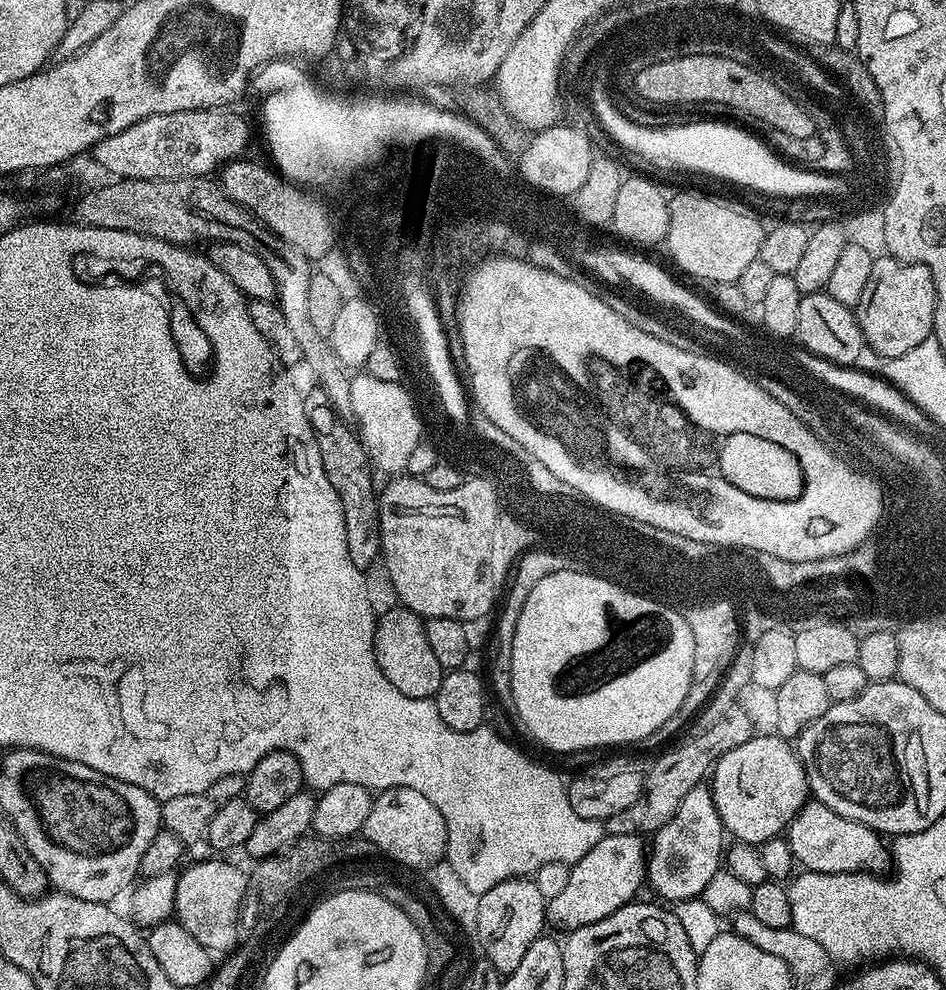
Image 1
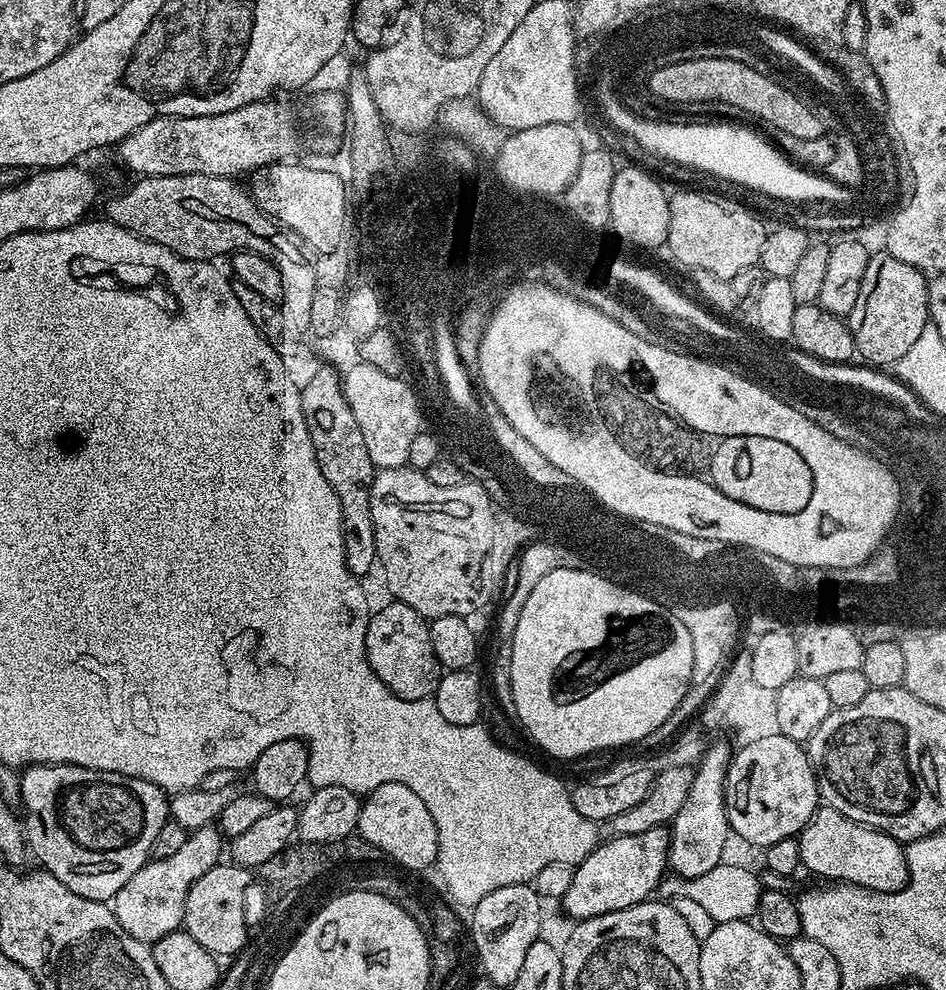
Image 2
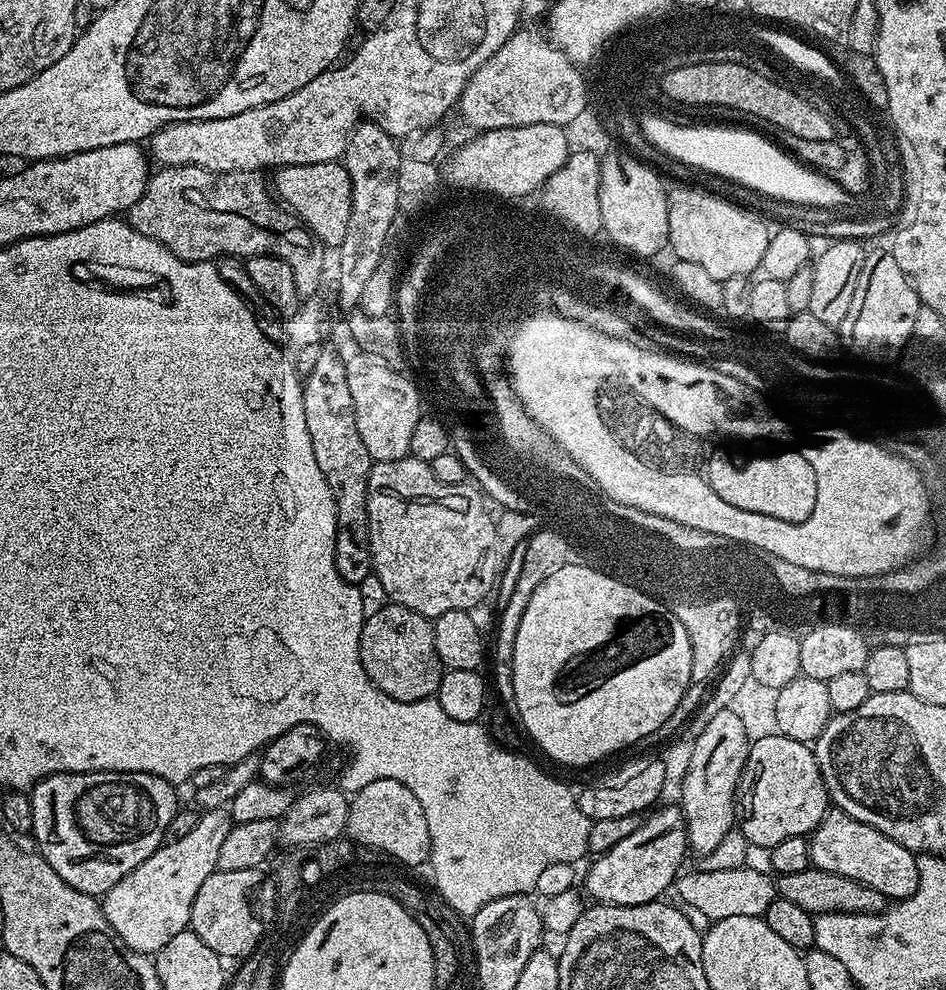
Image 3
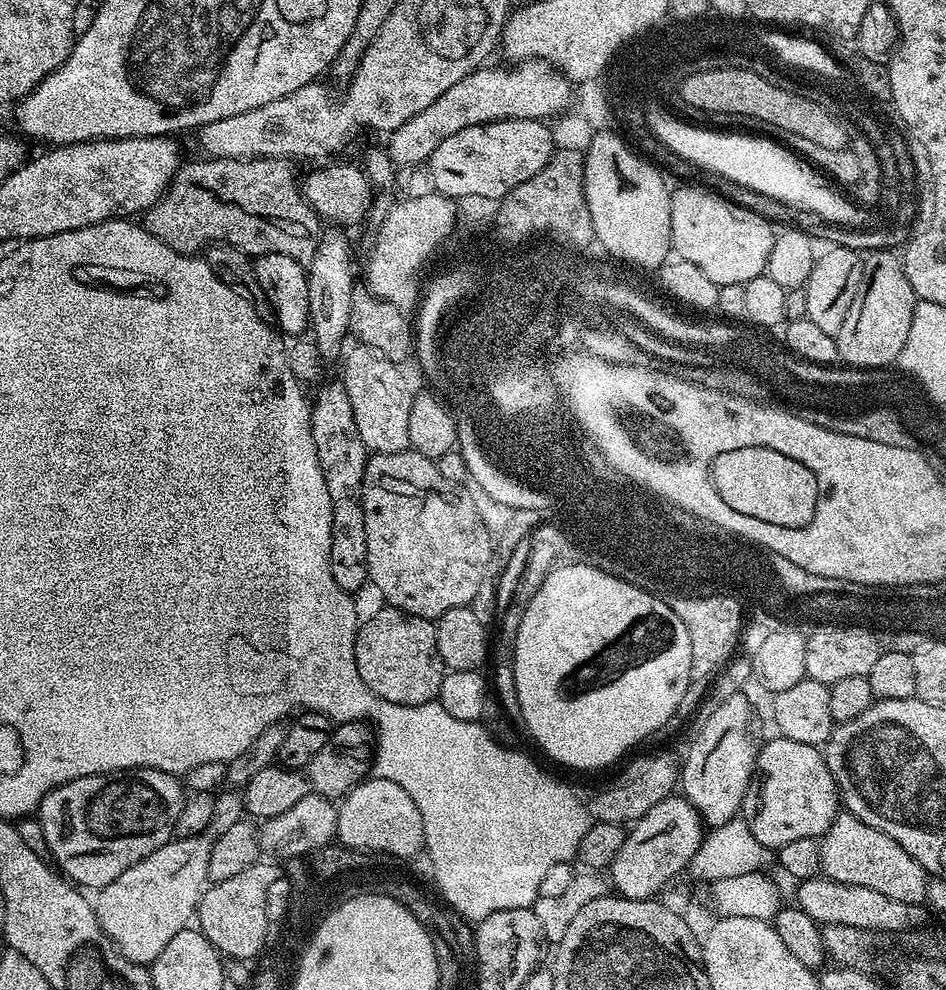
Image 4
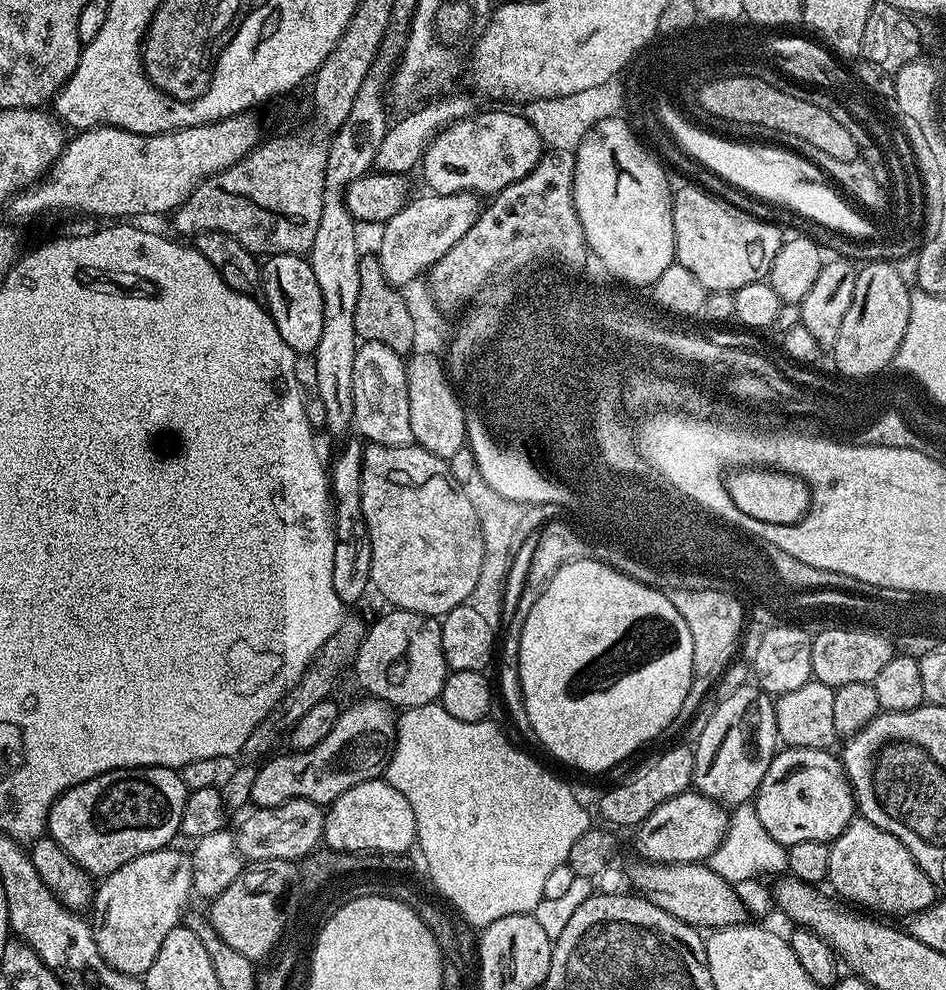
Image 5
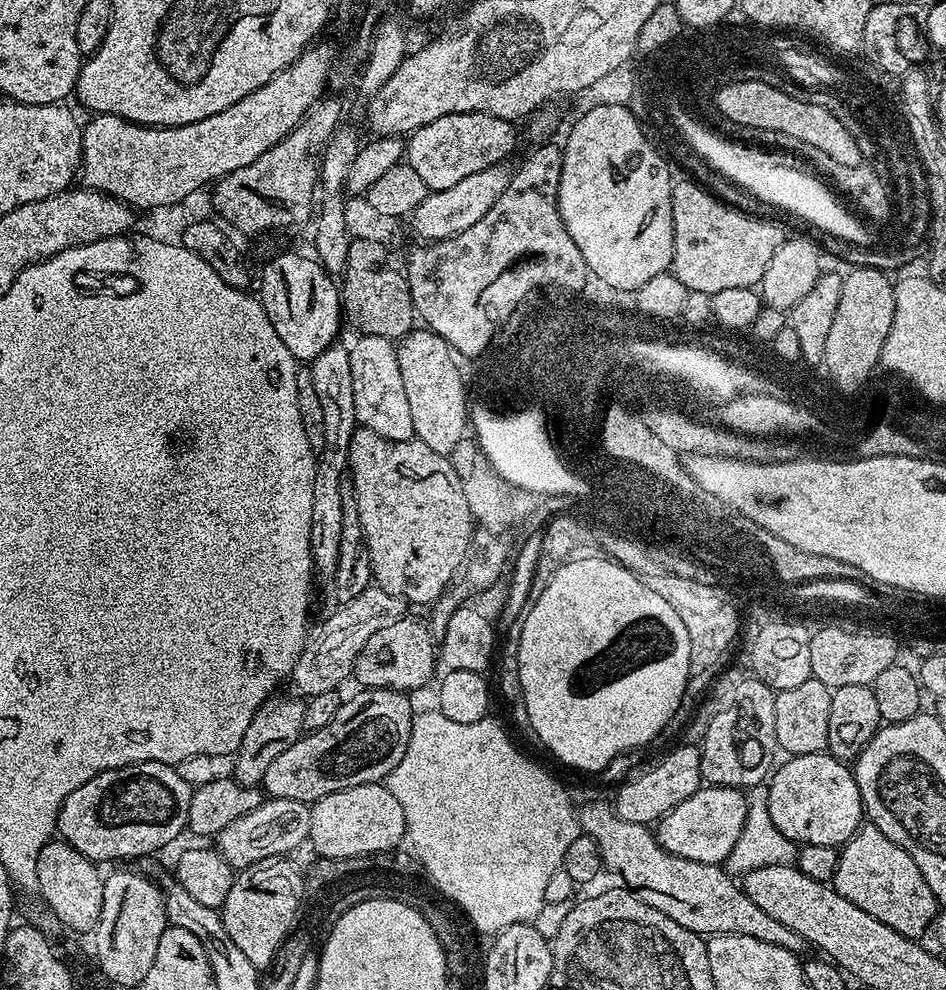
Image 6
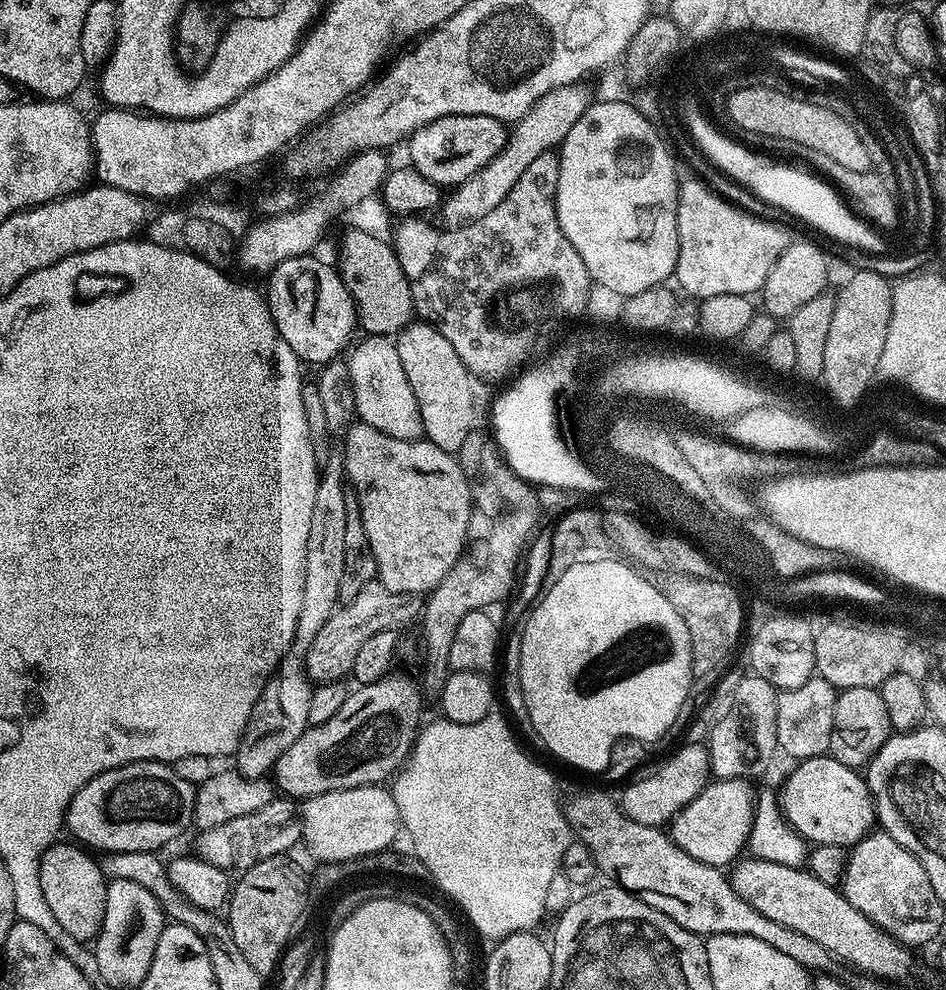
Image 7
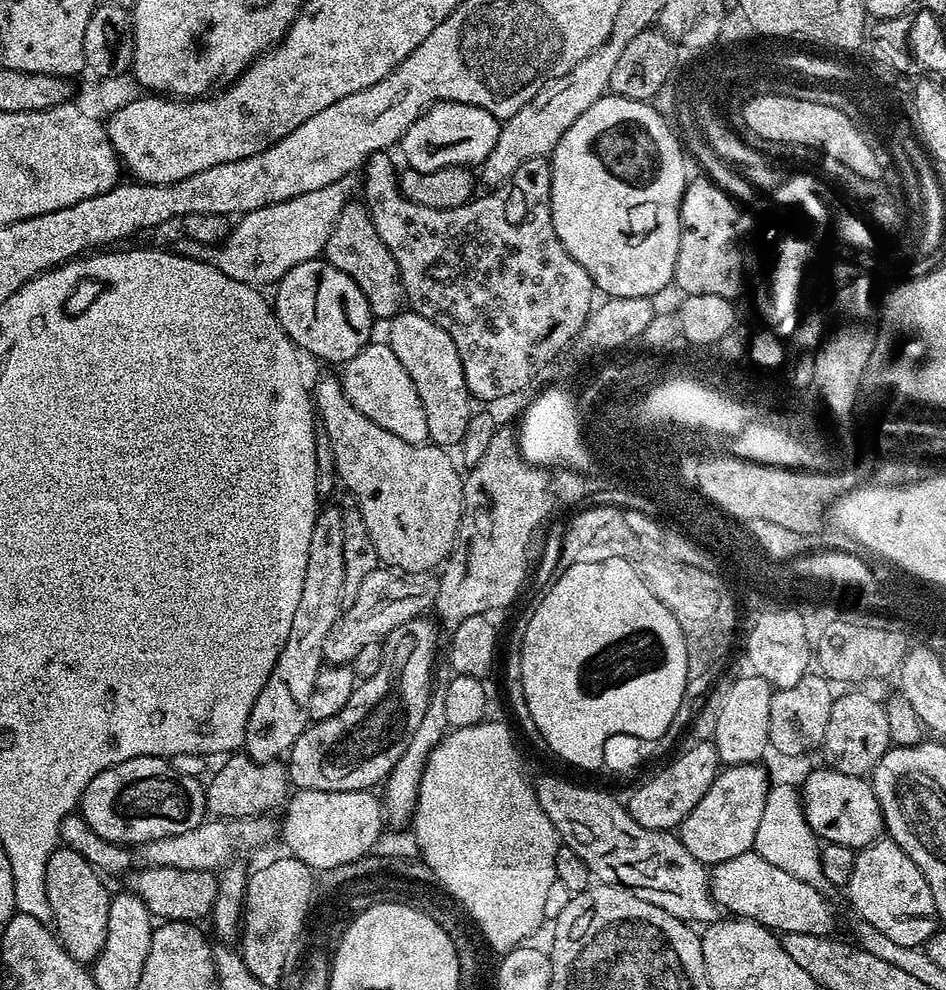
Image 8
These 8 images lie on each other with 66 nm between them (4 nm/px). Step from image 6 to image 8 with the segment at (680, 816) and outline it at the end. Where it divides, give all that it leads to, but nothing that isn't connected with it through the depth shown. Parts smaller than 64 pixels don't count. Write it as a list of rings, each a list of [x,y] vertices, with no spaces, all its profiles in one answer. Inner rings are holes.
[[[757,762],[725,767],[714,778],[710,790],[702,794],[702,802],[698,802],[698,806],[694,806],[690,814],[686,814],[686,818],[679,826],[678,835],[680,841],[686,846],[686,850],[690,850],[690,854],[694,854],[698,862],[706,866],[715,866],[730,858],[738,858],[738,854],[753,851],[752,843],[756,837],[758,822],[762,822],[762,810],[766,810],[766,798],[770,787],[768,772],[763,768],[764,766],[763,763]]]

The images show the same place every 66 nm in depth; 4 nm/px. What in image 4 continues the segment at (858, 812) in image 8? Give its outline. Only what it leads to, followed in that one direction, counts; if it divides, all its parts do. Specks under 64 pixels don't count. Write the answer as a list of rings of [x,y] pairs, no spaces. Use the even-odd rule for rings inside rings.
[[[775,739],[761,747],[756,759],[760,801],[748,820],[754,838],[767,850],[778,850],[798,838],[823,837],[842,811],[840,791],[826,766],[823,751],[802,742]]]

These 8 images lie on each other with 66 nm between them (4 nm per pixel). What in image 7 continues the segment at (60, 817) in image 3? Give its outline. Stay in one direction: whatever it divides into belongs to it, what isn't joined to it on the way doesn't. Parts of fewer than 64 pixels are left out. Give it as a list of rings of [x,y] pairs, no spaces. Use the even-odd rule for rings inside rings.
[[[143,760],[133,764],[123,764],[121,768],[111,768],[98,774],[74,798],[68,807],[67,831],[72,831],[77,841],[99,853],[144,851],[159,853],[163,844],[176,840],[187,828],[193,827],[192,815],[196,801],[196,788],[187,775],[176,773],[175,767],[160,764],[157,760]]]

